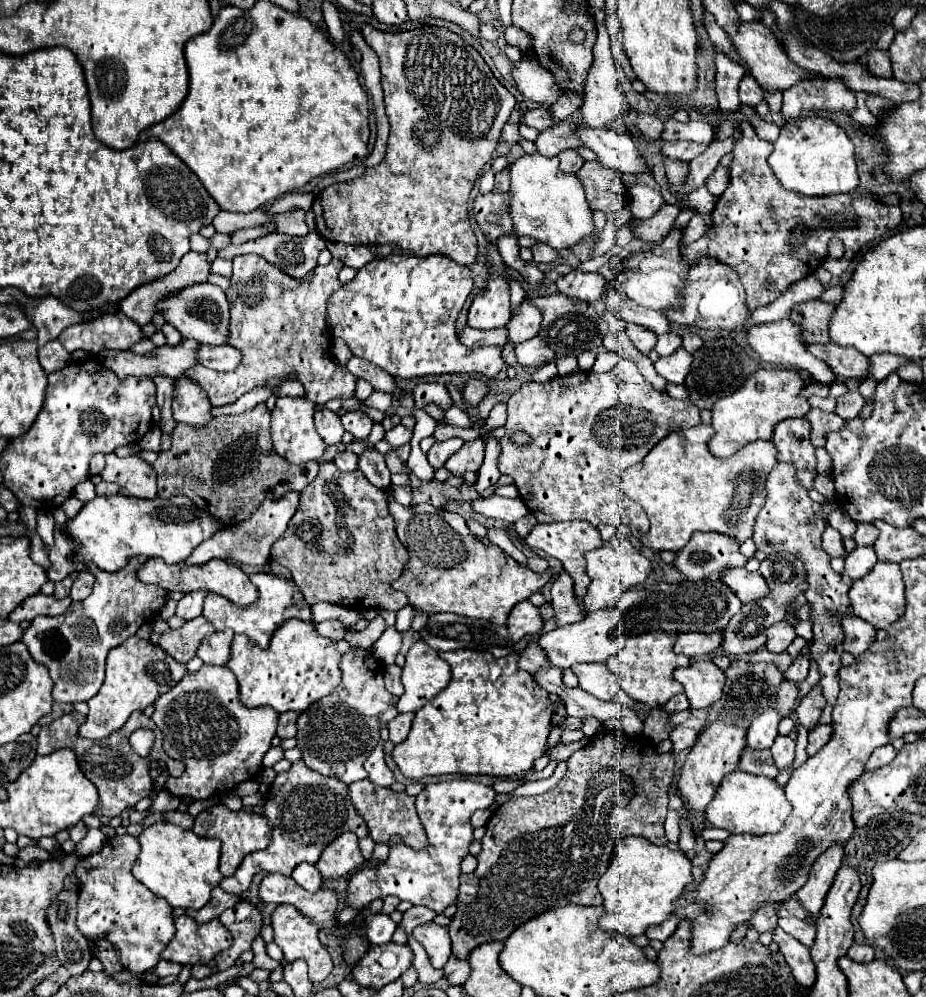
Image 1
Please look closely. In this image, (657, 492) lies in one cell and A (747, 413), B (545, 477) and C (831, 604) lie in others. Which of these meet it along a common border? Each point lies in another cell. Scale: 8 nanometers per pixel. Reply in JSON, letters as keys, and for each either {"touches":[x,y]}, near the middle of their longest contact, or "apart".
{"A":{"touches":[736,451]},"B":{"touches":[660,441]},"C":{"touches":[765,498]}}

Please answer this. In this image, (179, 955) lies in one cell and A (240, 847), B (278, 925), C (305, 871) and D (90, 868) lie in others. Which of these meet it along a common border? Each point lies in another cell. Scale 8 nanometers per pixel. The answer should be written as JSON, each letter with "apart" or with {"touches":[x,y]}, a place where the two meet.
{"A":"apart","B":"apart","C":"apart","D":{"touches":[170,939]}}

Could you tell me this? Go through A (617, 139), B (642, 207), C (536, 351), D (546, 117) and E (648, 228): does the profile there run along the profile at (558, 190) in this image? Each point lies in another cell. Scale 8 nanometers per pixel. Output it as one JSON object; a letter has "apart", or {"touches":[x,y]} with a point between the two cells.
{"A":"apart","B":"apart","C":"apart","D":"apart","E":"apart"}

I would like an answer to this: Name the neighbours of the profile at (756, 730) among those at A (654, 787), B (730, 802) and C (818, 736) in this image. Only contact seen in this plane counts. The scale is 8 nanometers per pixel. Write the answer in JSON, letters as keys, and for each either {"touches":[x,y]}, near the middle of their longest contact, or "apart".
{"A":"apart","B":"apart","C":"apart"}

